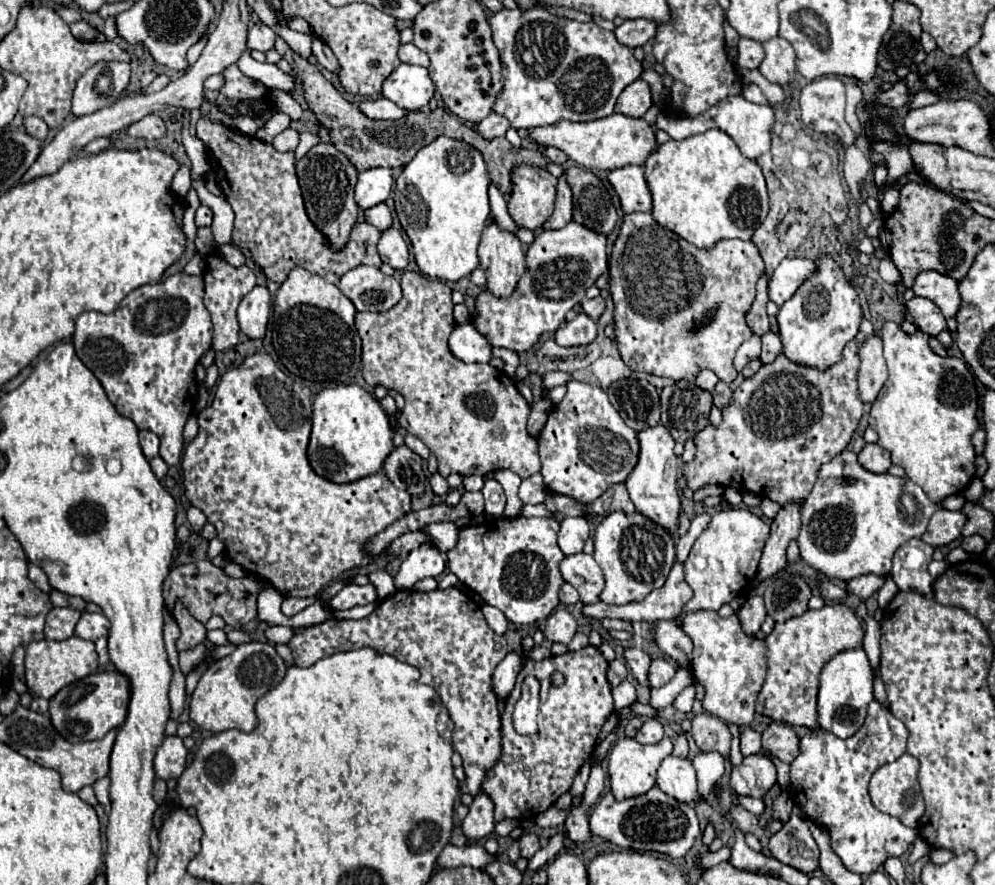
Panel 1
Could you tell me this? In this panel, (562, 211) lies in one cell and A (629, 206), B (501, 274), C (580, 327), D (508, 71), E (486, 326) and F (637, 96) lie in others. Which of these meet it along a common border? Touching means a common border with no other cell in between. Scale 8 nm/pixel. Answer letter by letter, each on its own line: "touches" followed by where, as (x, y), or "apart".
A: apart
B: apart
C: apart
D: apart
E: touches (556, 229)
F: apart

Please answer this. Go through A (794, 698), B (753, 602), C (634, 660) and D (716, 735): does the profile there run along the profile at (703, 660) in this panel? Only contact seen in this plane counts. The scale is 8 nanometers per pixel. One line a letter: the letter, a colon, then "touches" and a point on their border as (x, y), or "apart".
A: touches (766, 672)
B: touches (744, 629)
C: apart
D: touches (718, 717)

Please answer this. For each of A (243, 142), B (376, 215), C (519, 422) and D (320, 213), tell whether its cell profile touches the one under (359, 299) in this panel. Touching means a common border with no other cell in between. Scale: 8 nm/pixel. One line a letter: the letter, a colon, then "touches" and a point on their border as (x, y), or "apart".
A: touches (356, 267)
B: apart
C: touches (390, 307)
D: apart

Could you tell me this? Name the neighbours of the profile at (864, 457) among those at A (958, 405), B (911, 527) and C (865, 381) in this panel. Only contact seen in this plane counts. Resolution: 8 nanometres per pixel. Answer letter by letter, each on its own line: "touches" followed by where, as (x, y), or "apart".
A: touches (887, 451)
B: touches (868, 469)
C: apart

